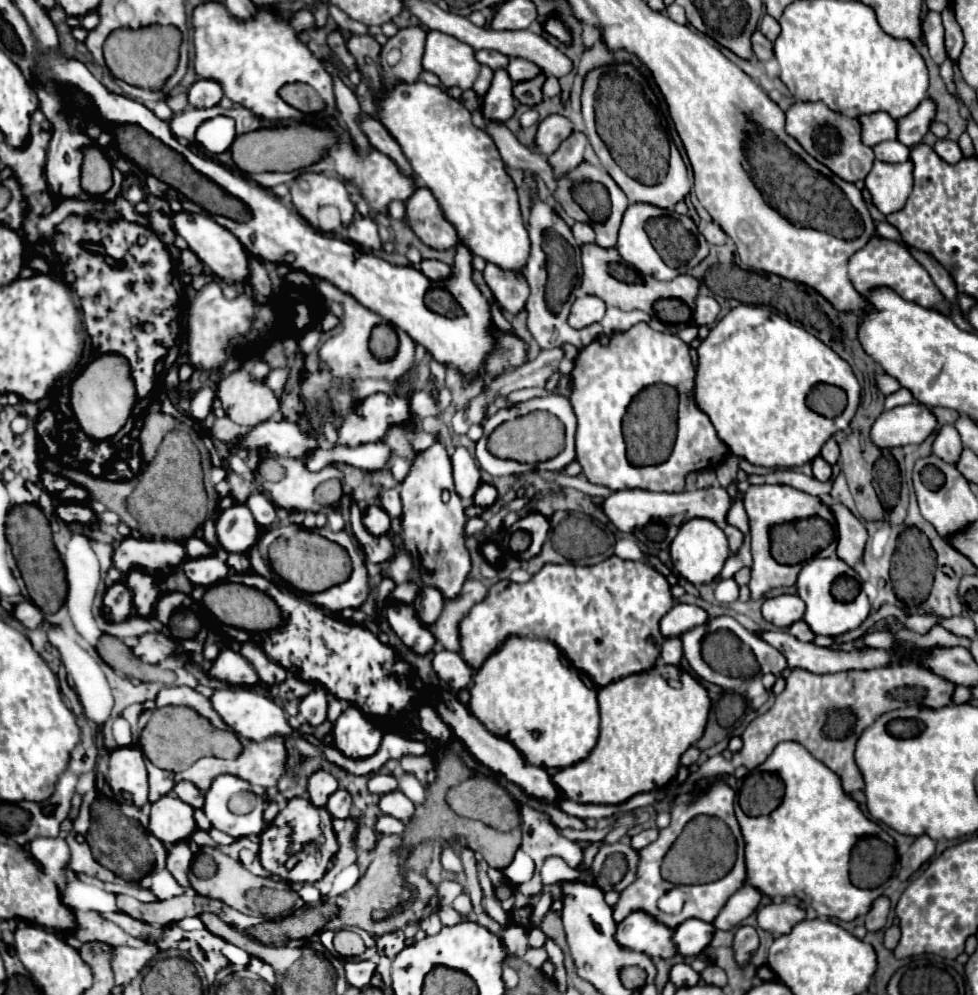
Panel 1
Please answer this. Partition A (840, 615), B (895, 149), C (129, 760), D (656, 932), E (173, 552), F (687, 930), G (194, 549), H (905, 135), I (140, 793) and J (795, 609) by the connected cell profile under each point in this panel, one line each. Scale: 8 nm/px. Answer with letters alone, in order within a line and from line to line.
A
B
C I
D
E
F
G
H
J

